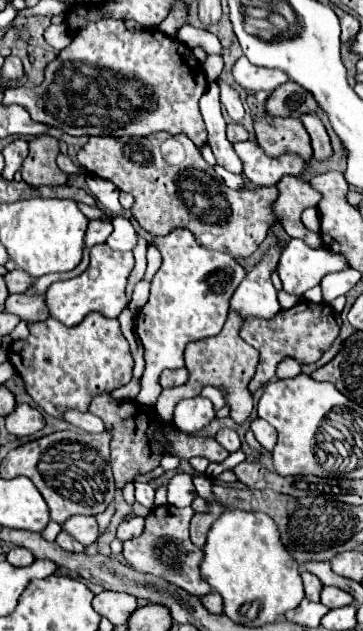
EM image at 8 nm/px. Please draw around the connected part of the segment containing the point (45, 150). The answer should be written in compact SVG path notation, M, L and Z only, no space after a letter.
M38 136L30 142L30 154L22 164L22 178L32 186L44 186L44 184L64 184L66 174L58 170L56 156L58 140L52 136Z

